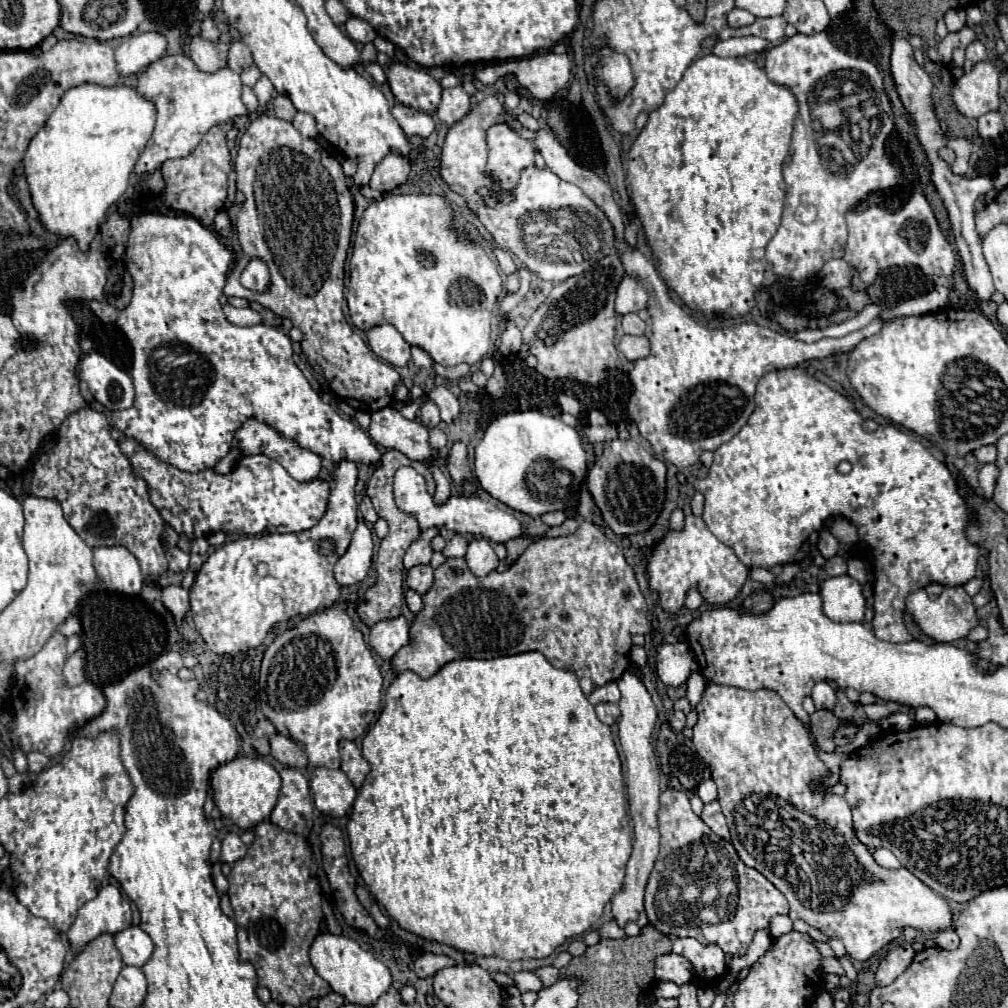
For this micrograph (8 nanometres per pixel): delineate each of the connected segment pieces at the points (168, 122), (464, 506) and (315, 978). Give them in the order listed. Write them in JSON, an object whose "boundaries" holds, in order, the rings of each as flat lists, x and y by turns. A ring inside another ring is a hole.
{"boundaries":[[[166,55,154,61,138,75,136,89,156,107,154,133,138,163,134,165,136,175,154,172,166,159,190,155,190,151,194,151,194,147,202,141,212,125,220,125,228,119,232,121,246,115,246,107,240,99,240,75,228,67,218,69,216,73,202,73,186,55]],[[400,467,394,475,394,501,398,503,398,509,404,511,406,515,414,517,420,525,422,531,430,527,446,527,456,533,470,533,470,535,480,535,490,539,492,543,506,543,516,537,524,537,524,525,516,519,514,511,503,503,482,501,478,497,448,497,444,503,436,503,434,497,426,491,426,481,424,477,414,469,414,467]],[[268,819,258,823,254,829,254,843,248,847,244,859,234,863,232,873,228,877,230,889,228,897,234,909,234,921,238,927,238,943,240,943,240,959,254,965,258,975,258,985,268,987,272,993,272,1001,280,1005,294,1005,300,1007,310,999,324,997,330,991,330,985,314,971,308,949,312,941,318,937,322,929,322,899,320,899,320,885,316,875,316,861,300,835,286,833]]]}

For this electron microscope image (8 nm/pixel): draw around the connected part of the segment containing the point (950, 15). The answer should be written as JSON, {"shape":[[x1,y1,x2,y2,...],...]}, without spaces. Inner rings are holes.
{"shape":[[948,9,944,15,948,31,960,31,966,25,966,13,964,9]]}

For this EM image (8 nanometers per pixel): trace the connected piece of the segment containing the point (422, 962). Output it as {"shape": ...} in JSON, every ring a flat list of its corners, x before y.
{"shape":[[422,953,422,955,414,957,414,967,416,967,414,971,418,977,432,977,438,969,444,969,450,965,458,965,458,963,442,953,438,953,438,955,436,953]]}

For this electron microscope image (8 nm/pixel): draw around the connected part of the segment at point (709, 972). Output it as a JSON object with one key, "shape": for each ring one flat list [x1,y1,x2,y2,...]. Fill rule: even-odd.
{"shape":[[676,937,672,951,682,955,692,965,693,981,700,983,704,977,708,977,708,981,714,981,726,973,724,951,714,943,702,945,692,937]]}

